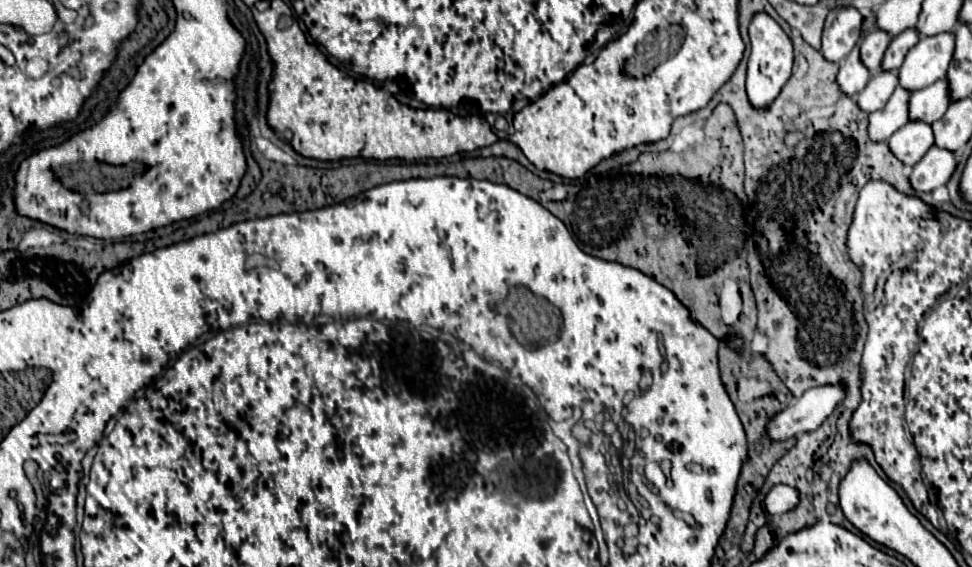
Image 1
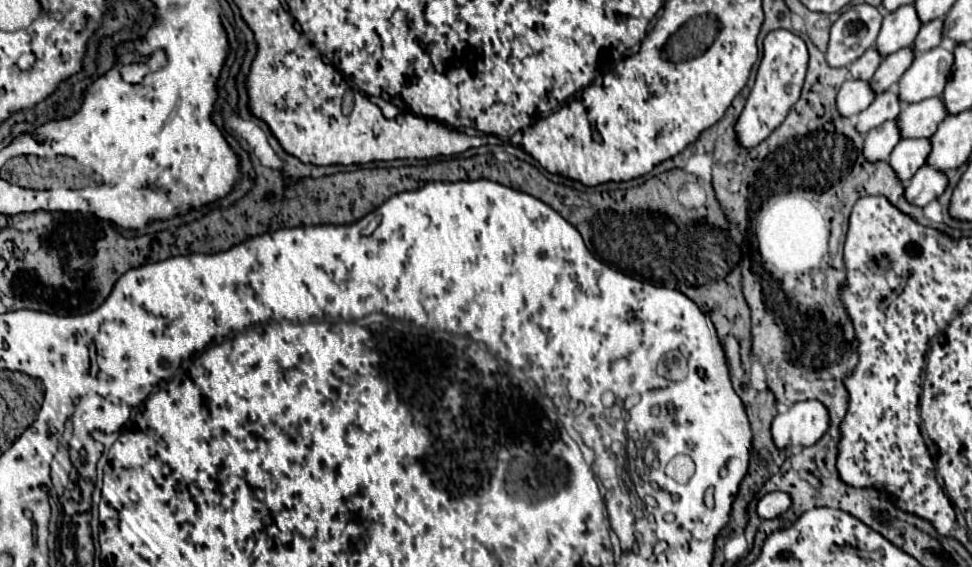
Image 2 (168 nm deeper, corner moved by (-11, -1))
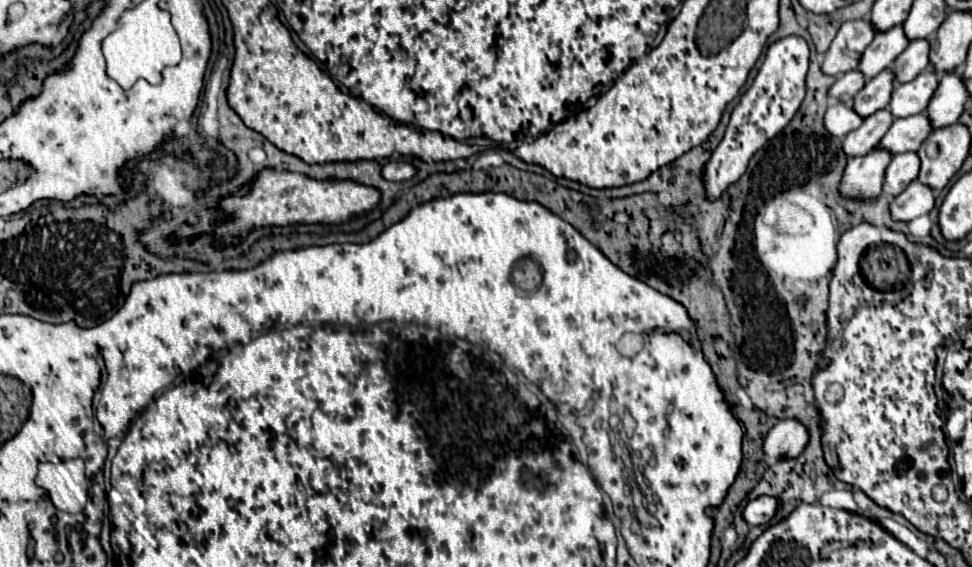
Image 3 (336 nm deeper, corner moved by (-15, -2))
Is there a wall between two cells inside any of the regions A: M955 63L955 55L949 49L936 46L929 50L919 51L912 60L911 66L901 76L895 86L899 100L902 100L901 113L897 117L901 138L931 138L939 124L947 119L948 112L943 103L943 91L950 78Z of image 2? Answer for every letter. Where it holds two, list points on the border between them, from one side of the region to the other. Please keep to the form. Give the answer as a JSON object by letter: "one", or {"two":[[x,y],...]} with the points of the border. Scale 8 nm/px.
{"A":{"two":[[941,97],[936,95],[910,103],[902,103]]}}

